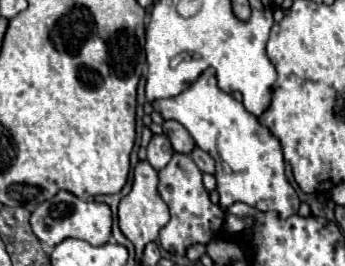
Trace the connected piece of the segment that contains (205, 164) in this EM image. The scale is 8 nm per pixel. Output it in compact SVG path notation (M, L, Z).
M194 147L194 151L190 153L192 155L192 159L194 159L194 163L198 165L198 169L202 171L202 173L214 173L216 171L216 167L214 167L214 159L206 153L206 151L202 151L202 149L198 149L198 147Z

